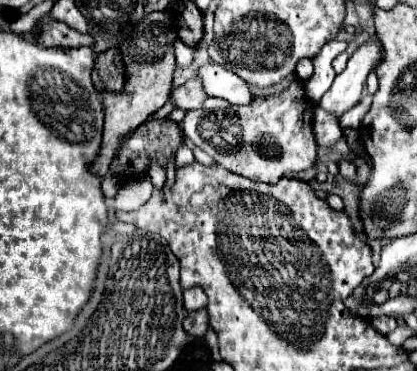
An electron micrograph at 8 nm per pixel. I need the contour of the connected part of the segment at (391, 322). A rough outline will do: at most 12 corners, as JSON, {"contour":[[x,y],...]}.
{"contour":[[392,316],[372,318],[380,334],[388,334],[398,326]]}

